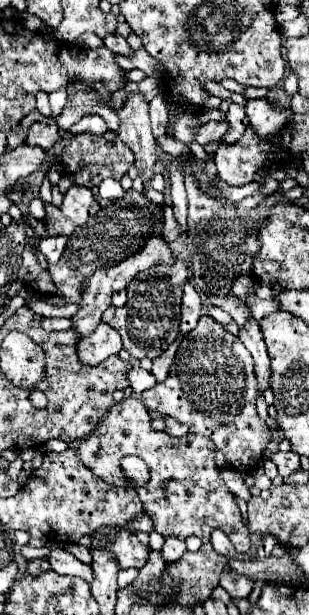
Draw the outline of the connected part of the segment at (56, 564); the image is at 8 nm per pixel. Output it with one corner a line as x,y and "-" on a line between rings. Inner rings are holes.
56,548
52,550
46,560
50,562
52,570
54,572
66,572
66,574
72,574
72,576
80,576
84,578
86,582
92,582
92,568
82,564
80,560
76,560
72,554
68,554
64,548

